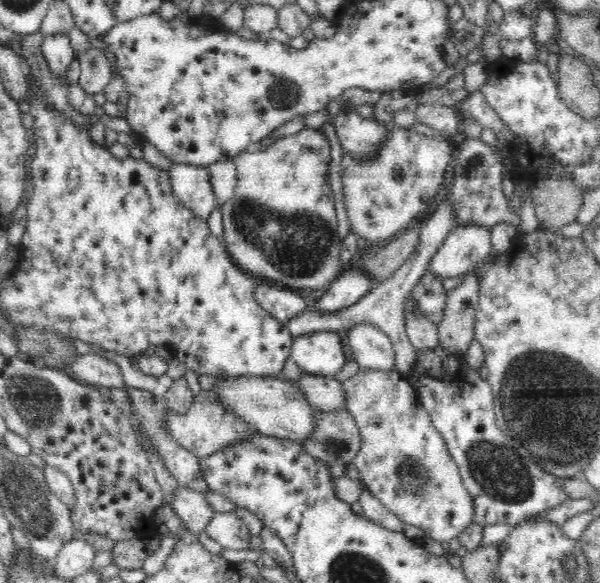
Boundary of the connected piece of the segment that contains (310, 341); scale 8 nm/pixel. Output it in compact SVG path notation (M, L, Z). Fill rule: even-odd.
M331 331L294 337L290 357L303 373L318 377L332 376L347 361L343 342L343 334Z

